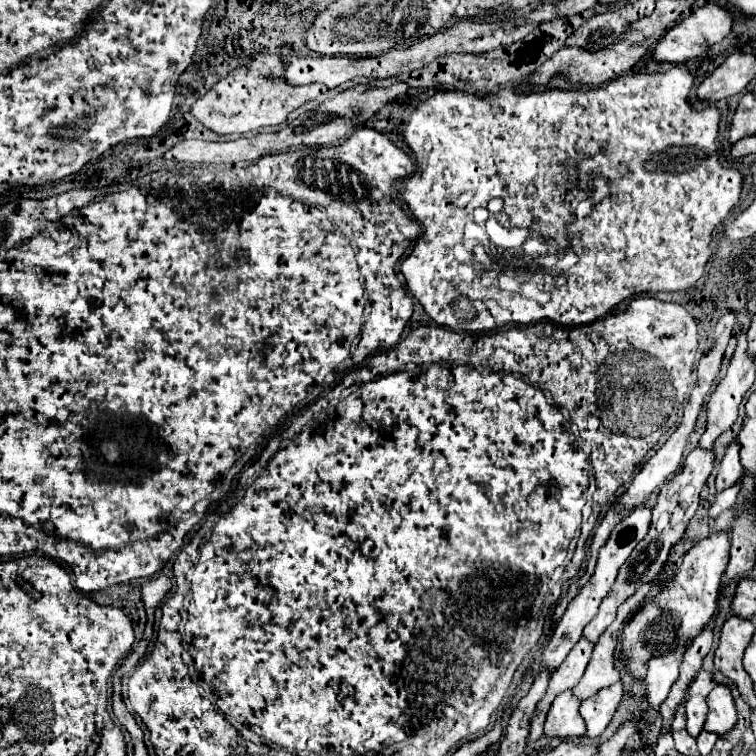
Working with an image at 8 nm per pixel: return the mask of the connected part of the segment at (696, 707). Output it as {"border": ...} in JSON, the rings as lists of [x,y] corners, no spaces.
{"border":[[[691,696],[685,706],[687,706],[687,732],[691,736],[697,736],[705,724],[705,714],[707,714],[705,698],[703,696]]]}

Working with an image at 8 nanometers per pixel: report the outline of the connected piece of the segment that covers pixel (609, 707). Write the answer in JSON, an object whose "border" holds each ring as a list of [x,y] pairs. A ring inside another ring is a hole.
{"border":[[[615,682],[601,692],[597,692],[593,698],[587,698],[581,702],[579,714],[585,720],[587,732],[585,738],[599,738],[601,732],[607,728],[607,724],[613,718],[613,712],[617,710],[623,696],[623,684]]]}

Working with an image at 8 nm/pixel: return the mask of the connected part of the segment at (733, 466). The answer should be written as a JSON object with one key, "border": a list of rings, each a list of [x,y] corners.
{"border":[[[731,444],[725,450],[725,458],[721,460],[721,468],[715,480],[715,488],[717,492],[723,492],[725,488],[731,488],[743,474],[743,466],[739,462],[739,446]]]}

